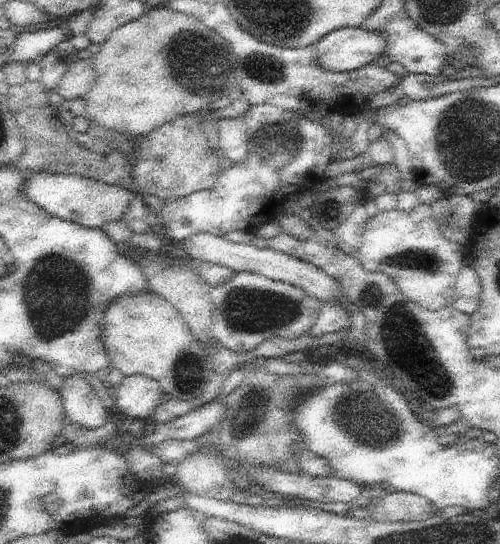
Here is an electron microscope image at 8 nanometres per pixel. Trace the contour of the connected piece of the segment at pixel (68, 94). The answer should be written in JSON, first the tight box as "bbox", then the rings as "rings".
{"bbox":[55,59,96,100],"rings":[[[79,59],[70,64],[55,90],[65,100],[84,99],[96,82],[96,78],[93,59]]]}

